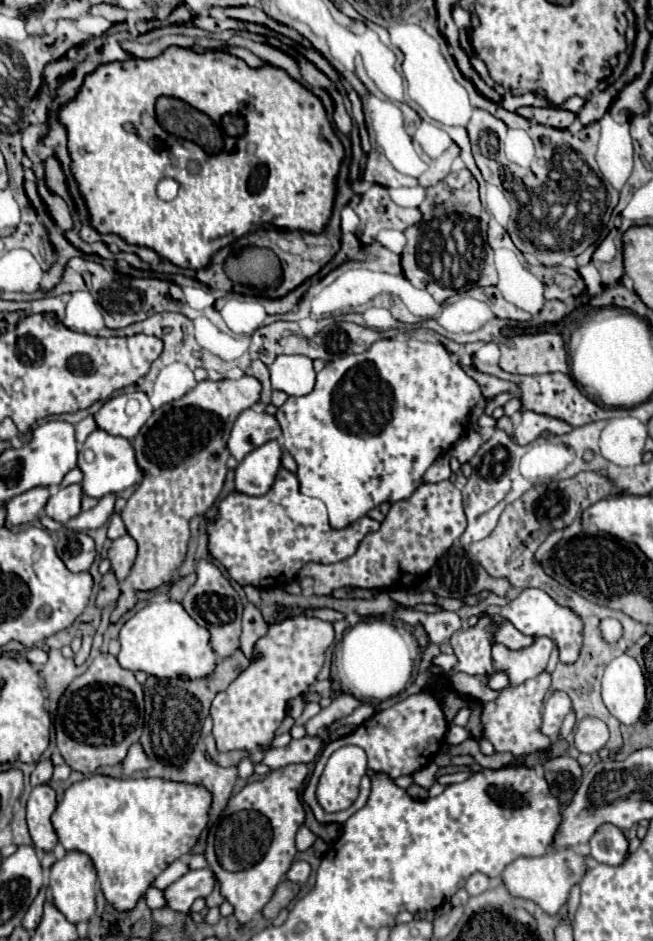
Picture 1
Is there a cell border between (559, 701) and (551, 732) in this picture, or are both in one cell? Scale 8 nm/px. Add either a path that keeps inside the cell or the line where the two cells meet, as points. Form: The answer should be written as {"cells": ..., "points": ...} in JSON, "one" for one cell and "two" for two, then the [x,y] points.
{"cells":"one","points":[[546,727]]}

